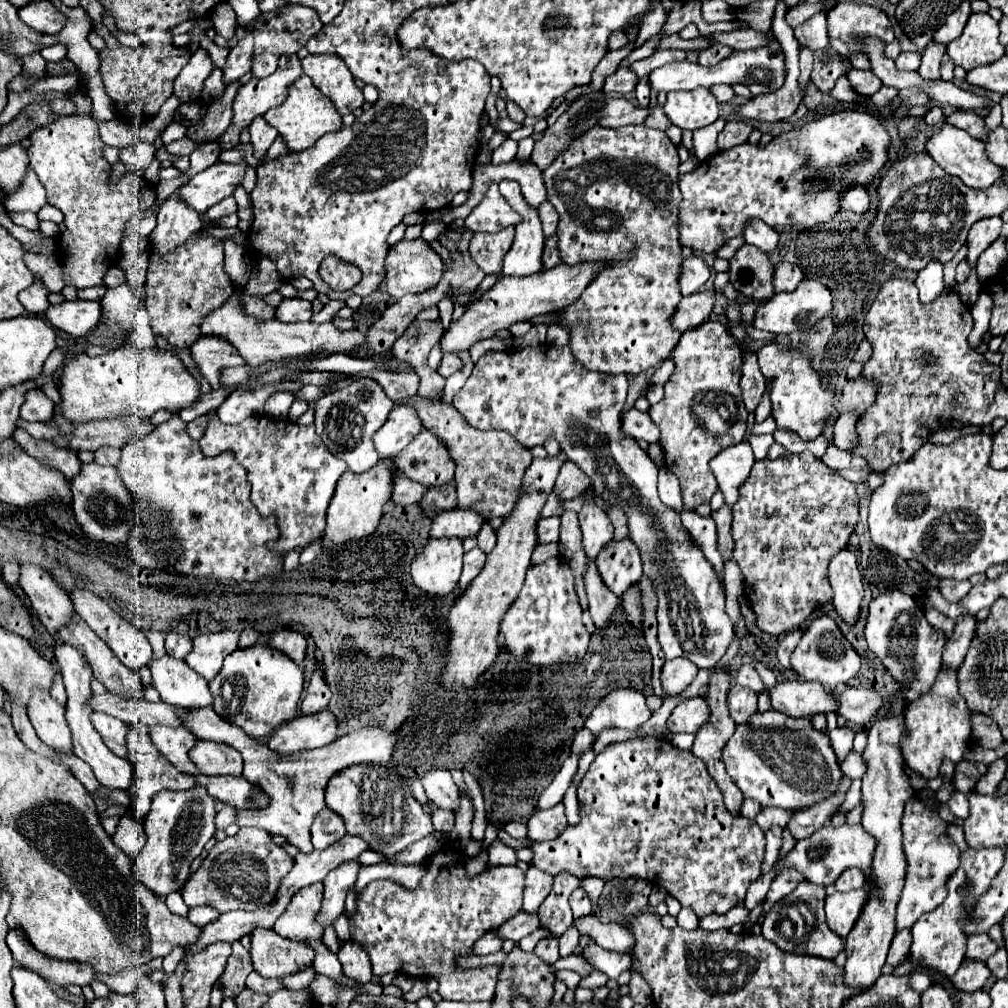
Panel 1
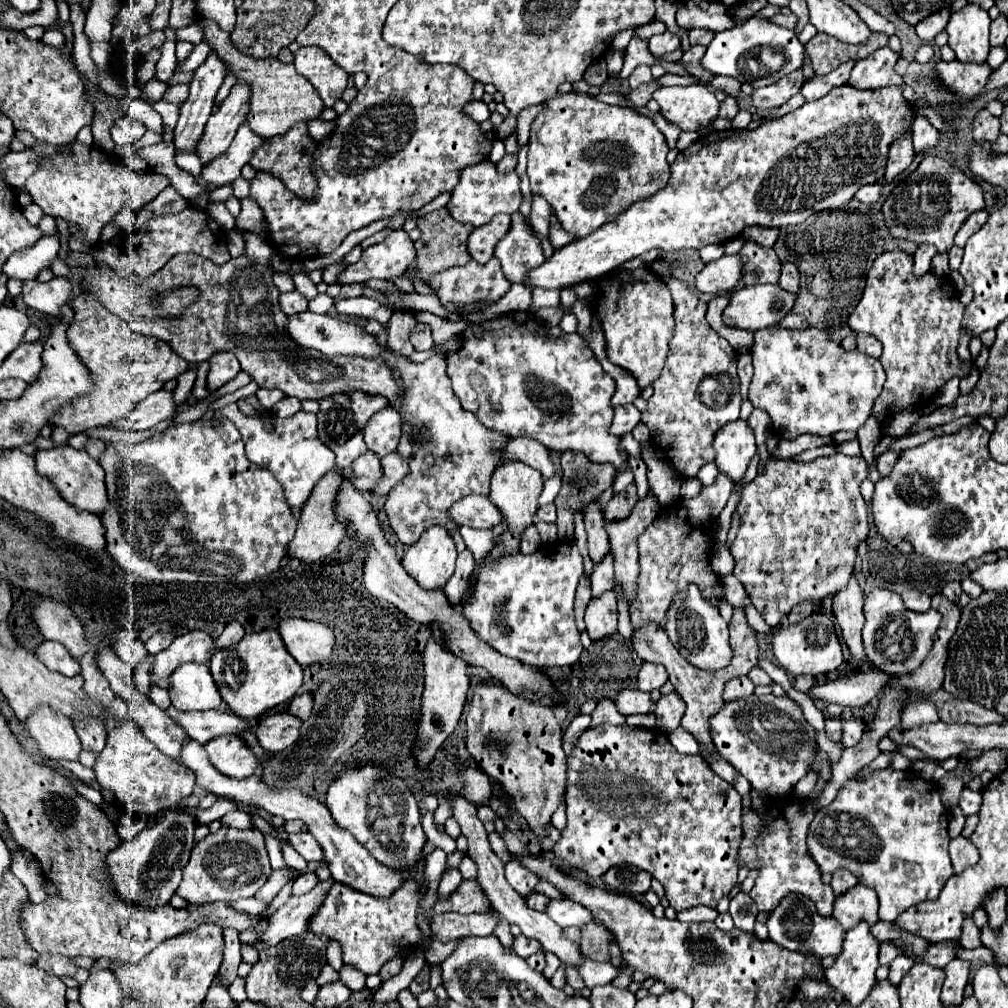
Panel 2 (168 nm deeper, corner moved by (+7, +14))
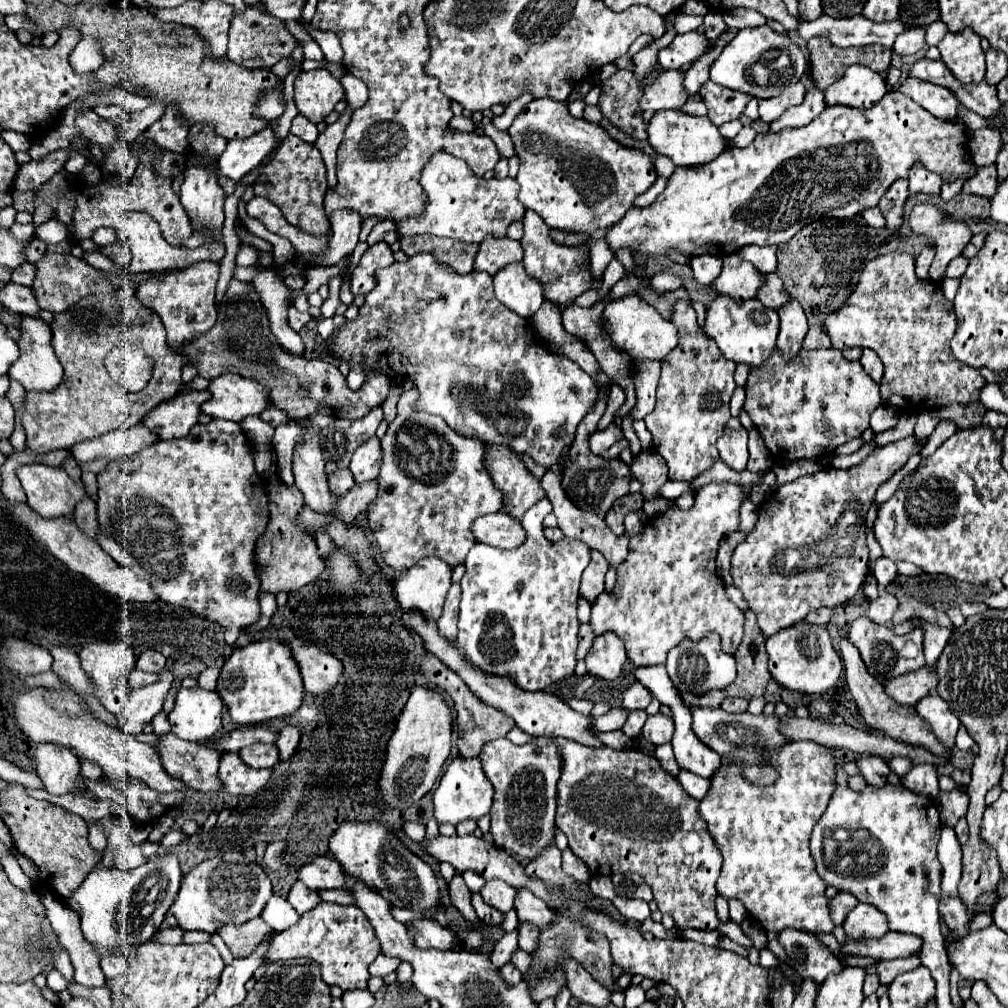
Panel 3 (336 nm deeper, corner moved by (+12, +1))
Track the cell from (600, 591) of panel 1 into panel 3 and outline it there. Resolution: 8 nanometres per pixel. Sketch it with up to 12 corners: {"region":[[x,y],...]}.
{"region":[[616,634],[596,638],[586,656],[590,674],[616,680],[626,648]]}

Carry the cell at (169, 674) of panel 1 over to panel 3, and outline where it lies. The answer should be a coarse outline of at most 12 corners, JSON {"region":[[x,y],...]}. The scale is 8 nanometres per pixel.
{"region":[[180,688],[168,720],[180,740],[206,744],[222,698]]}

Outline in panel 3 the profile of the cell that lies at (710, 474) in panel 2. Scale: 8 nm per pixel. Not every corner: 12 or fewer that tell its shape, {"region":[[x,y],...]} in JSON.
{"region":[[668,480],[660,496],[676,500],[684,492],[692,492],[688,482]]}

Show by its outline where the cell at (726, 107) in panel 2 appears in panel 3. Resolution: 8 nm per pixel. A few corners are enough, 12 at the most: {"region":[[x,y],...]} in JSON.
{"region":[[706,82],[700,90],[716,126],[736,120],[754,98]]}

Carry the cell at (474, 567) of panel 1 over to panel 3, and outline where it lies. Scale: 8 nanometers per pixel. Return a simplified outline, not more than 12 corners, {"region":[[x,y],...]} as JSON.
{"region":[[452,584],[444,612],[436,624],[438,634],[454,640],[458,632],[460,584]]}

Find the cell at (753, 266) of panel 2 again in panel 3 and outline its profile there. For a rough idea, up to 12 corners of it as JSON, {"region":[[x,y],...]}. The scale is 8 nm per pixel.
{"region":[[766,274],[758,292],[766,308],[778,310],[790,300],[782,280]]}

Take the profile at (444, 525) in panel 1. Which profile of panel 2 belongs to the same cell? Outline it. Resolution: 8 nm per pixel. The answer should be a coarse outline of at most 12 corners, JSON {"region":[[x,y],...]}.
{"region":[[485,495],[455,501],[447,515],[459,527],[489,529],[501,513]]}

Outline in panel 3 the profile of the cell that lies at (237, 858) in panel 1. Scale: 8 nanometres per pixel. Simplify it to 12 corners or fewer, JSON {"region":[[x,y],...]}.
{"region":[[244,854],[200,862],[174,906],[182,930],[216,934],[262,914],[272,884]]}

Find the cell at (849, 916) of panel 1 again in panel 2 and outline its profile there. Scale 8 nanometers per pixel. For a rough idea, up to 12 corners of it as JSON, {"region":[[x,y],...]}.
{"region":[[855,885],[835,897],[833,917],[847,931],[877,917],[877,893]]}

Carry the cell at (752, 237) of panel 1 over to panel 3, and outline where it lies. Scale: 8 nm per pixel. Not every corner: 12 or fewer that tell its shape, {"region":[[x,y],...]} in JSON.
{"region":[[744,246],[738,256],[762,274],[776,270],[776,246]]}

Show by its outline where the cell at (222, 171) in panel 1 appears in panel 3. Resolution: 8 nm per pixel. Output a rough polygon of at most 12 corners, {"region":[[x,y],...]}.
{"region":[[274,124],[230,140],[220,172],[240,182],[278,146]]}

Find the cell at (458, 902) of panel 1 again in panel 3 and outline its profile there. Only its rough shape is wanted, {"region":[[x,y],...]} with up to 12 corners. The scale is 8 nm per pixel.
{"region":[[322,902],[278,932],[266,964],[310,958],[328,986],[366,988],[380,954],[358,906]]}

